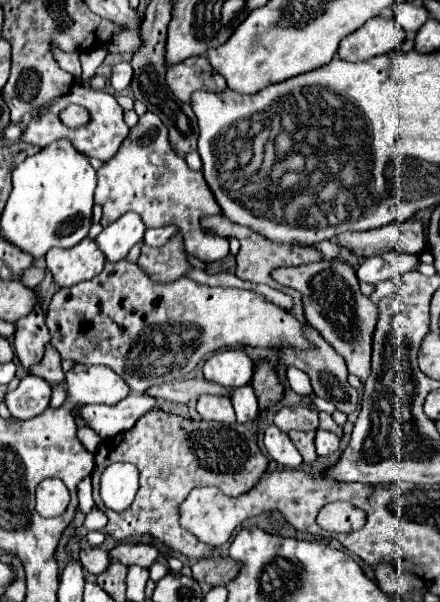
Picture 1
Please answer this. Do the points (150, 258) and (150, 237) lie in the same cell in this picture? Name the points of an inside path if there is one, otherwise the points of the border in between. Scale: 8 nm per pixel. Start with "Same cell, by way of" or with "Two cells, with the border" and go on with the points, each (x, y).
Two cells, with the border (145, 245), (152, 247), (164, 246), (165, 244), (169, 243), (169, 240), (172, 240), (175, 236), (178, 236), (180, 233)

